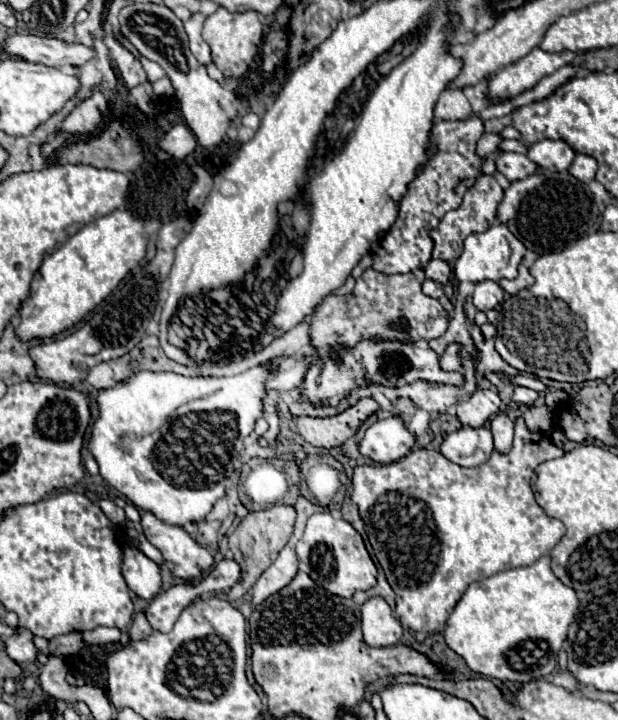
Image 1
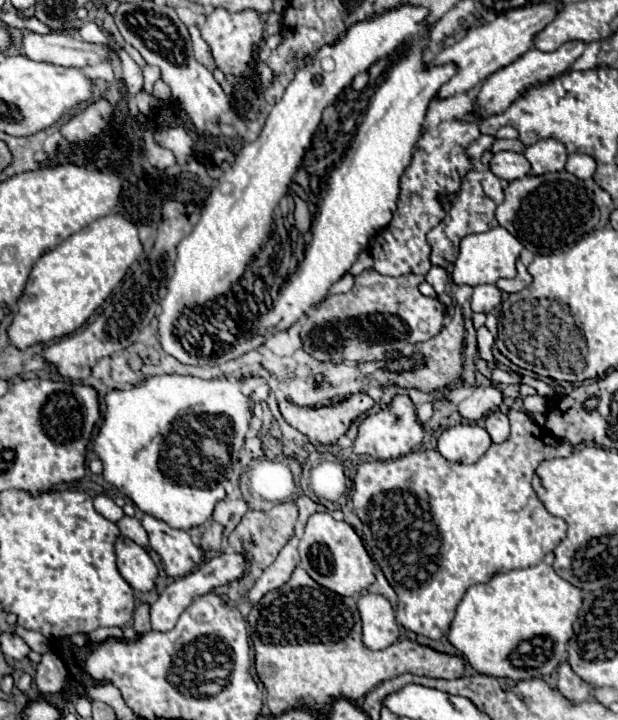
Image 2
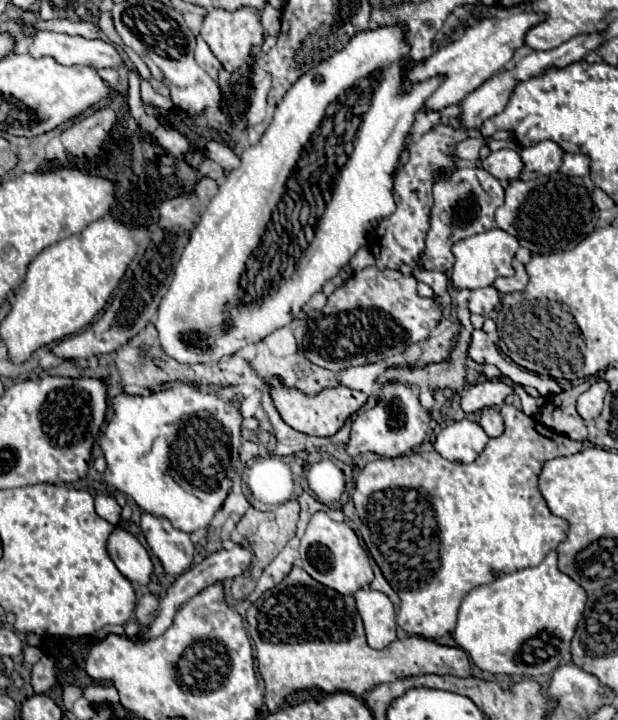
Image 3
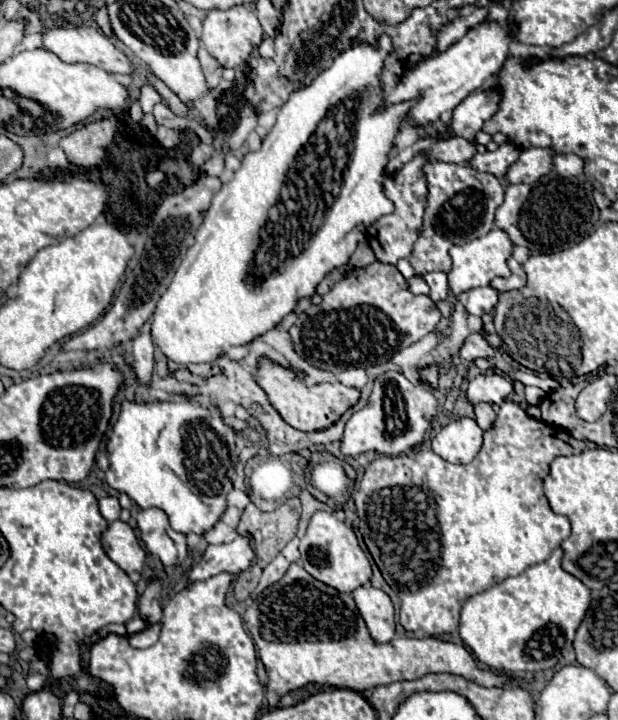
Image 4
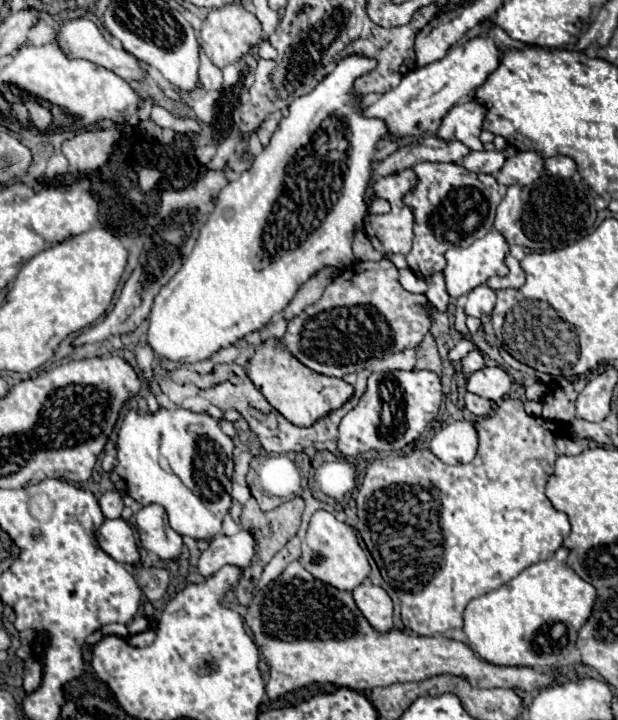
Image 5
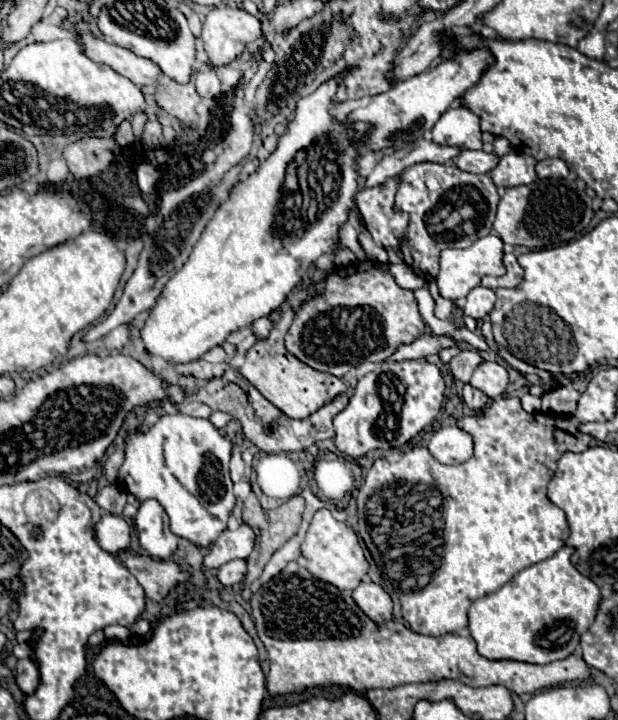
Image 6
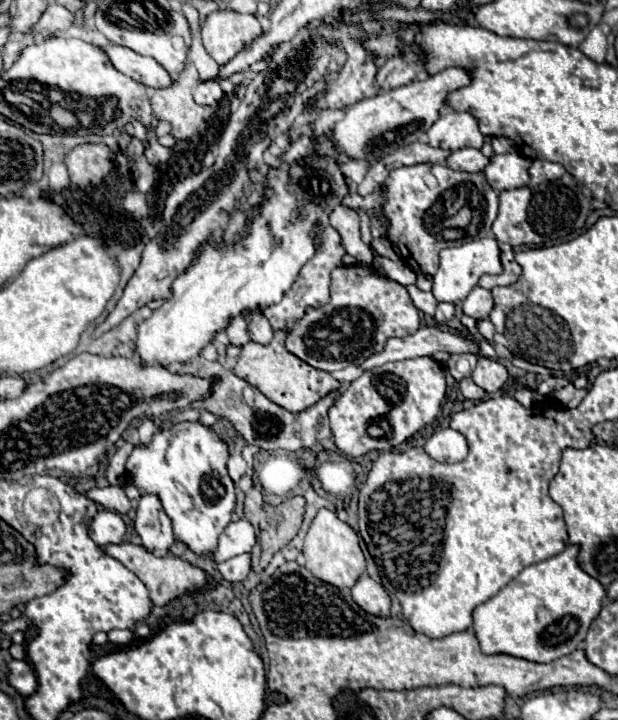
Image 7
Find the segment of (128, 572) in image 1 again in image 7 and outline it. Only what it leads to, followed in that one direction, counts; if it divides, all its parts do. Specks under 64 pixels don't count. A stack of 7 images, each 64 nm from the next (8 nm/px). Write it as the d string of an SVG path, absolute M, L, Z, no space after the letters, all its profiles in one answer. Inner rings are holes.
M100 510L90 524L90 538L100 546L106 548L108 544L122 544L126 536L126 524L120 514L110 510Z

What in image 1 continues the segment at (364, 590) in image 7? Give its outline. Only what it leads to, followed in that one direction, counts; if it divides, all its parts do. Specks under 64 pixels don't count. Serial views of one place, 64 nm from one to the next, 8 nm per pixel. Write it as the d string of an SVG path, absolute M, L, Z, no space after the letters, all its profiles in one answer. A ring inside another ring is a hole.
M370 598L362 606L362 630L364 642L378 646L394 646L402 638L402 624L392 614L384 598Z

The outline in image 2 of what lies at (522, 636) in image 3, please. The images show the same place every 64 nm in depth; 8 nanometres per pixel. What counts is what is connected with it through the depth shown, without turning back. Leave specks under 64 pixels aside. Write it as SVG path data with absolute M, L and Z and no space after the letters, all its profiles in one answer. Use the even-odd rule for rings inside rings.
M546 554L536 566L510 570L492 576L486 584L474 584L464 594L456 608L456 616L448 630L448 642L466 658L466 662L480 674L510 680L532 680L552 674L562 660L566 660L566 644L572 636L572 624L582 606L582 594L576 586L562 580L552 570L554 554Z

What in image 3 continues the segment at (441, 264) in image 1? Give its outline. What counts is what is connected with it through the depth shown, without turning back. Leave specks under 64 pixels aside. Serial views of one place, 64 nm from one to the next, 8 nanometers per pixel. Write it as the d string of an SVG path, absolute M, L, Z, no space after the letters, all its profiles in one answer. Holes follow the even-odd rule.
M402 264L399 270L402 274L414 276L418 280L426 282L434 290L436 296L442 296L446 292L446 288L448 288L448 278L446 278L444 272L436 272L436 270L415 270L407 264Z

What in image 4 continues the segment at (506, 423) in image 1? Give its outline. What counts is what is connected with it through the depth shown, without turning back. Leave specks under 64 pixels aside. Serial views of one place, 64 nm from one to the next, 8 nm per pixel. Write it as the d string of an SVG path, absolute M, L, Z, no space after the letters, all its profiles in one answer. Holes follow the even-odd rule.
M476 404L474 406L474 412L476 412L476 422L482 430L488 430L492 428L494 420L496 420L496 412L492 410L490 404Z

